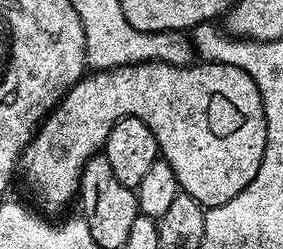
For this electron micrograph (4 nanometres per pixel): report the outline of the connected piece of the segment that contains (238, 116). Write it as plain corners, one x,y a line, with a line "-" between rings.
143,61
141,65
121,65
115,69
100,69
97,72
87,72
82,80
77,81
64,94
53,113
38,126
38,131
34,134
34,138
27,143
26,149
22,152
20,177
26,180
27,187
34,192
34,197
38,200
39,205
37,205
37,208
43,214
51,215
50,213
58,213
73,197
75,200
79,196
80,190
78,184
82,178
83,167
88,163
90,157
95,156
105,146
112,127
121,117
135,117
149,127
158,144
158,152
161,160
167,161
176,175
179,190
188,195
192,195
192,199
196,199
204,207
223,205
224,203
228,203
228,199
236,199
236,195
240,195
240,191
244,191
244,187
248,187
248,183
252,183
252,179
256,179
256,171
260,171
260,163
262,162
262,156
265,151
265,105
261,101
260,91
257,89
252,75
248,72
242,70
240,67
222,62
191,63
185,66
170,65
167,61

